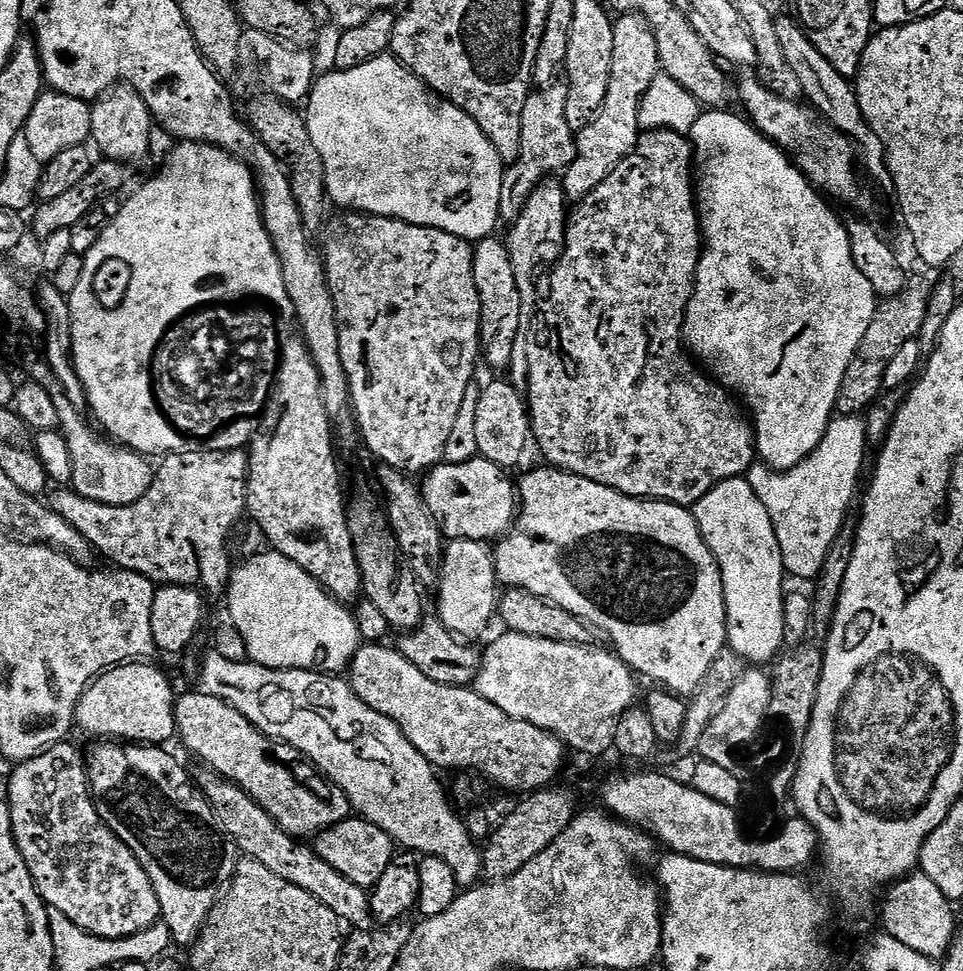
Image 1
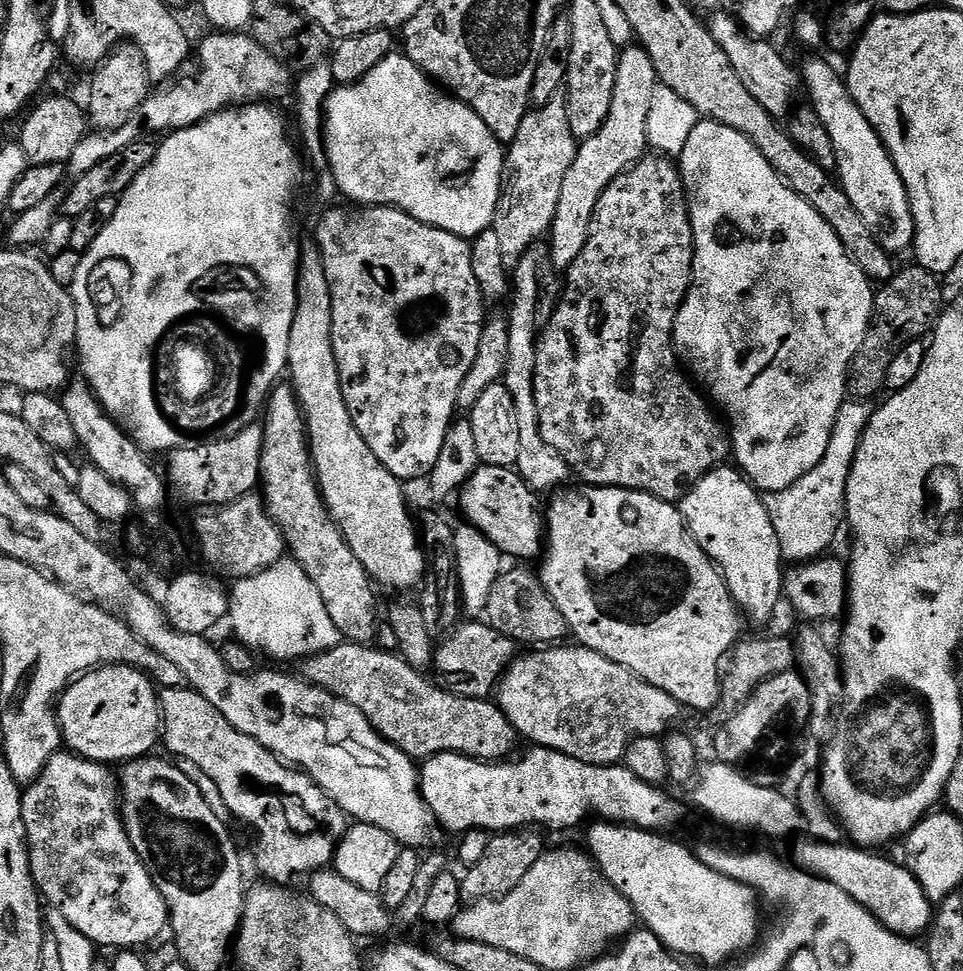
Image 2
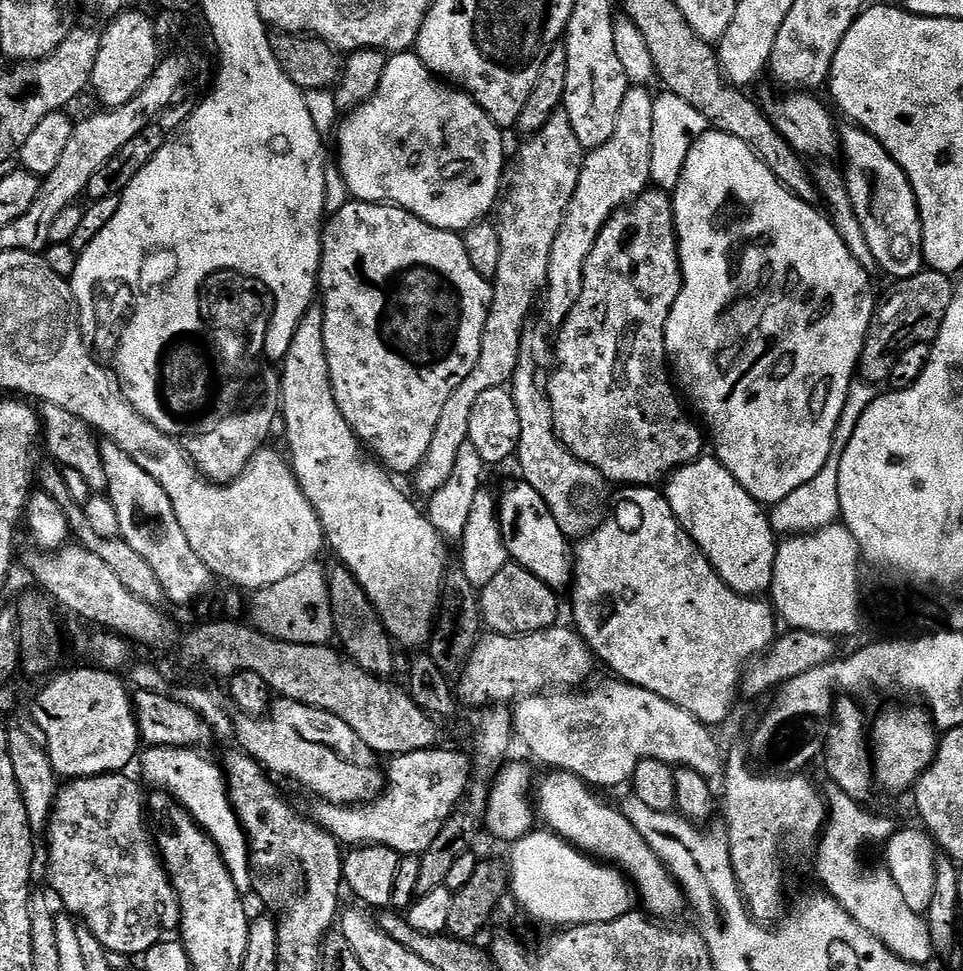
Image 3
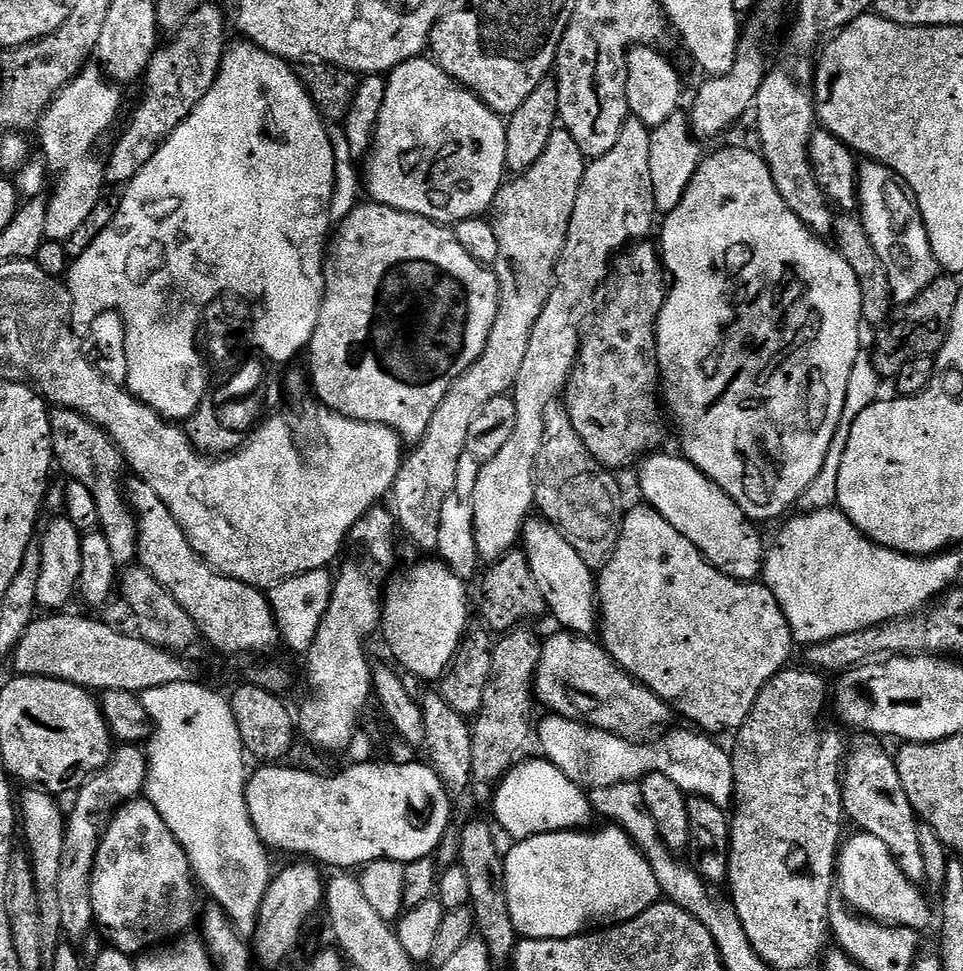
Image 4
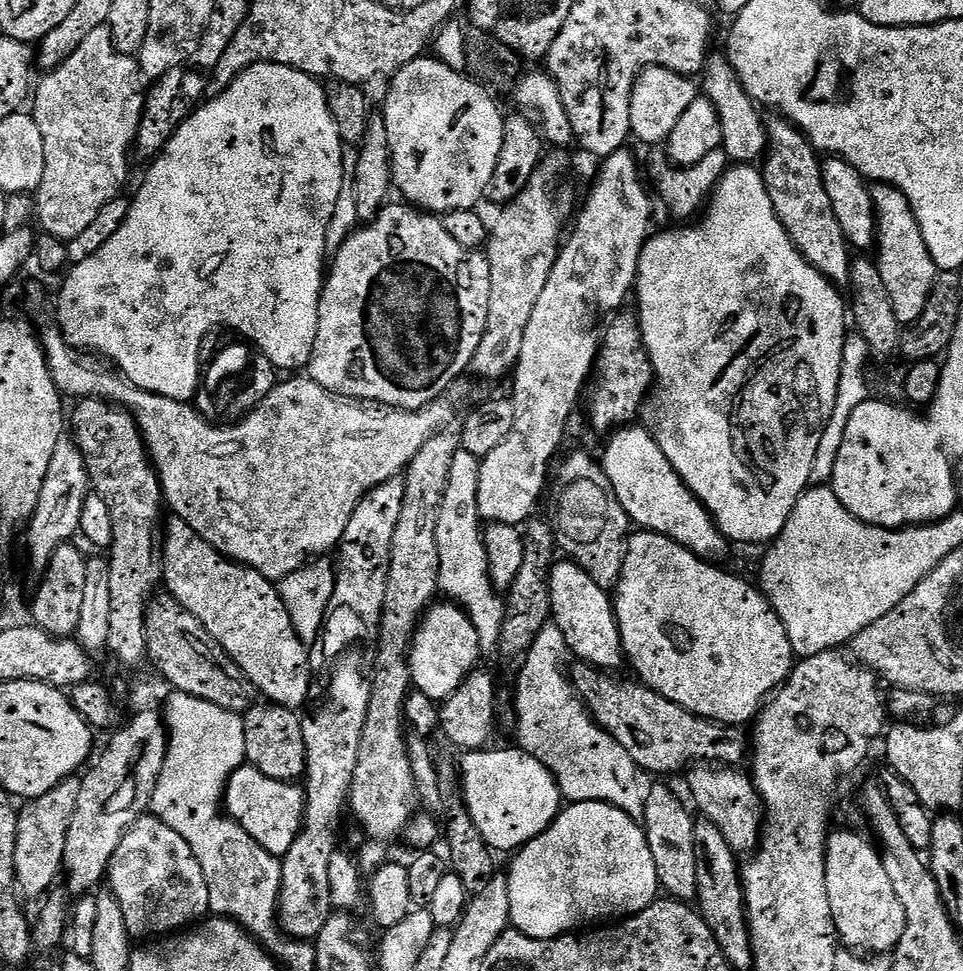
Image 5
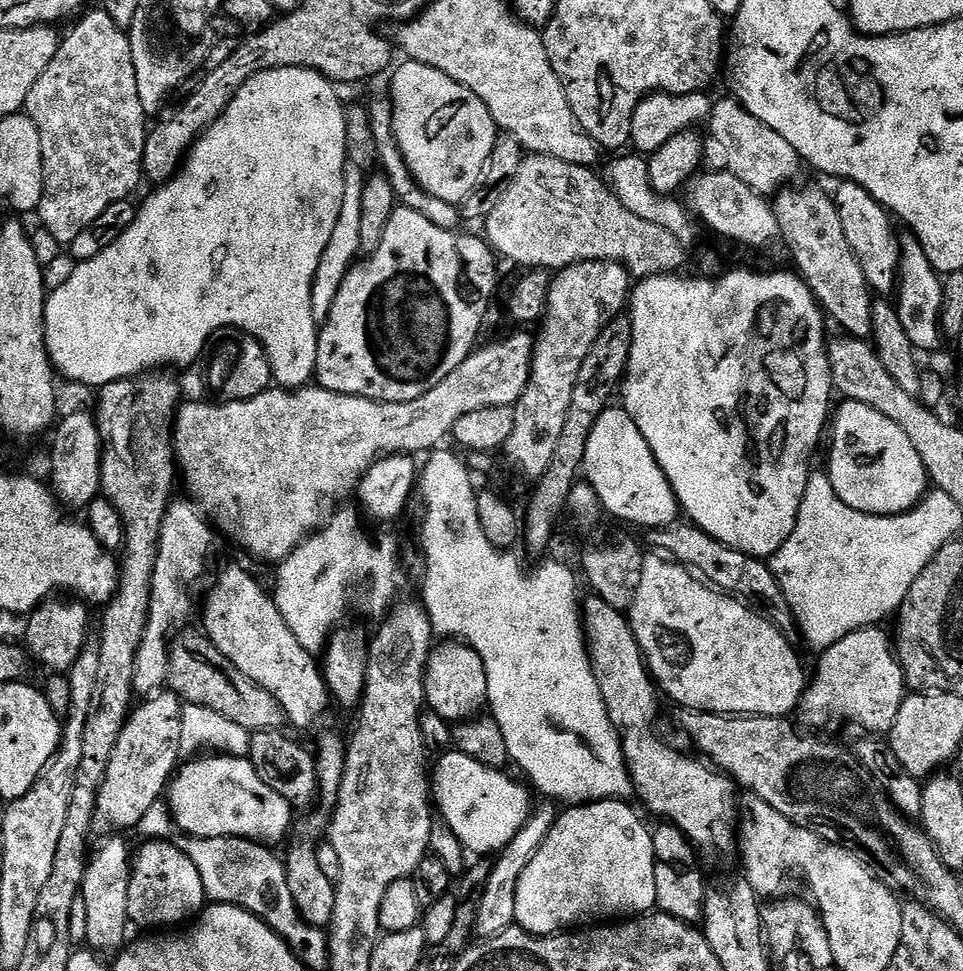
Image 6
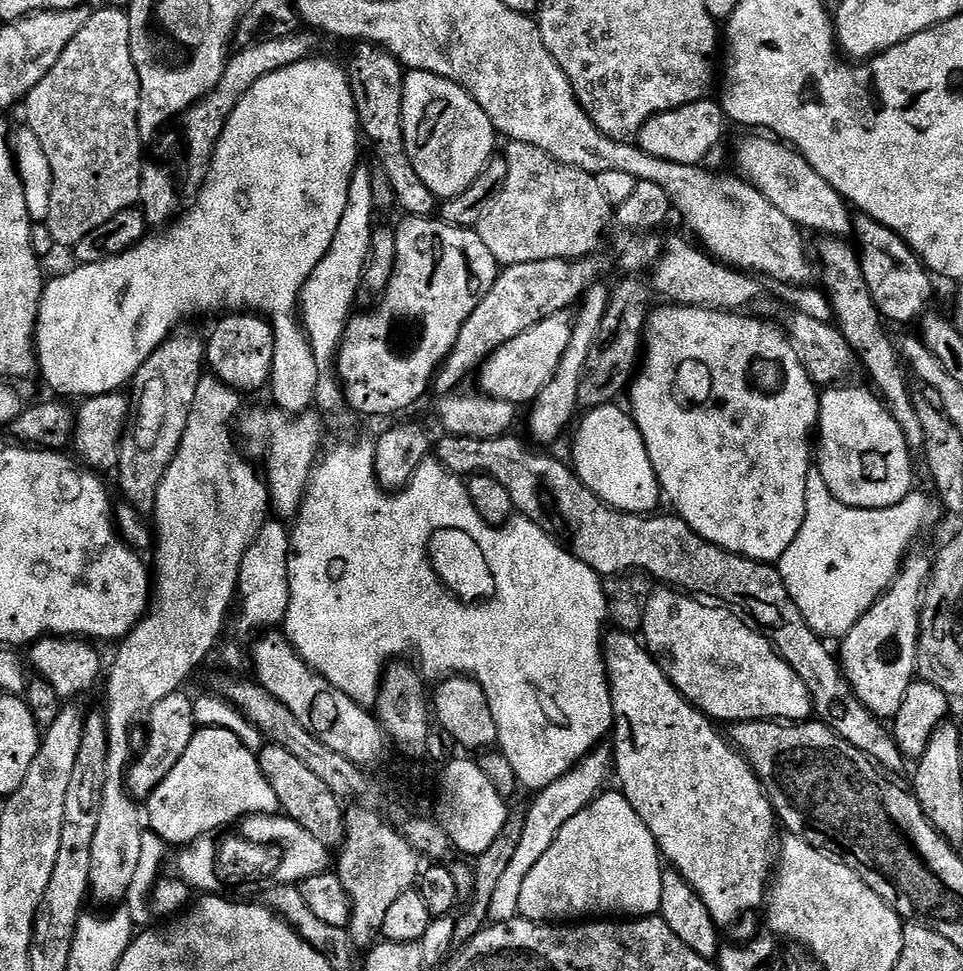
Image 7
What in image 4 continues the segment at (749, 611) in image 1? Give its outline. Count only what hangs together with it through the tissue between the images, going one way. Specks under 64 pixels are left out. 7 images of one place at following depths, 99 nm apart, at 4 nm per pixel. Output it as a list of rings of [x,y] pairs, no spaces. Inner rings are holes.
[[[652,454],[639,465],[640,468],[640,492],[645,496],[647,507],[652,508],[678,534],[686,534],[694,546],[698,546],[701,554],[711,562],[712,565],[722,574],[726,574],[735,580],[752,582],[757,579],[764,571],[764,557],[766,555],[766,540],[760,537],[760,532],[755,523],[748,519],[736,503],[722,491],[713,480],[710,479],[702,470],[698,470],[689,460],[685,460],[683,455],[660,456],[661,454]]]

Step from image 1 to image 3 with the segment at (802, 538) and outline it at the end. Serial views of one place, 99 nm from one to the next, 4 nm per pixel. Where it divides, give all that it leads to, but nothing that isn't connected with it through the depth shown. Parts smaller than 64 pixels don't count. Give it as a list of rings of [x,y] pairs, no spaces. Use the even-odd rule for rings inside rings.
[[[863,378],[853,379],[846,398],[846,406],[842,406],[842,418],[838,418],[838,426],[834,430],[834,442],[826,466],[822,466],[822,470],[818,470],[818,474],[814,474],[814,478],[810,478],[810,482],[806,482],[806,486],[798,486],[798,490],[794,490],[794,494],[782,498],[782,502],[778,502],[771,509],[770,519],[772,527],[776,529],[777,533],[803,534],[822,528],[825,524],[837,523],[840,516],[840,495],[838,494],[840,459],[845,446],[850,442],[850,437],[853,436],[854,430],[858,426],[858,418],[862,418],[862,414],[866,414],[870,402],[874,402],[877,395],[877,385],[870,384]]]

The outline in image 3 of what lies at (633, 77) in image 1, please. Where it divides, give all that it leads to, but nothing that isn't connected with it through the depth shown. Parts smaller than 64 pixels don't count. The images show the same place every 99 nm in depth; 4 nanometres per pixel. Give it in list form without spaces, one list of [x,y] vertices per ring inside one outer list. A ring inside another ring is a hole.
[[[644,86],[629,87],[626,98],[622,98],[622,110],[618,110],[618,123],[614,125],[614,134],[602,146],[591,149],[585,155],[582,174],[578,178],[578,190],[574,190],[574,198],[564,215],[564,226],[558,230],[558,238],[554,238],[554,246],[550,250],[550,266],[548,267],[547,295],[552,295],[552,305],[548,312],[557,322],[568,319],[572,307],[578,302],[584,285],[584,263],[594,250],[594,242],[598,234],[606,226],[606,222],[614,213],[637,200],[642,193],[649,191],[652,175],[650,174],[650,134],[654,134],[654,96]]]

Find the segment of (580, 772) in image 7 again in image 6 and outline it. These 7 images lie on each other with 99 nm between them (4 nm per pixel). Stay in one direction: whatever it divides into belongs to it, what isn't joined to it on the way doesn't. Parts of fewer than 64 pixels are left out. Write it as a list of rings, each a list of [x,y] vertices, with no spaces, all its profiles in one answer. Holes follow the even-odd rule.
[[[544,802],[541,808],[539,805],[528,817],[522,830],[505,846],[503,852],[495,857],[492,873],[484,887],[482,906],[478,912],[477,937],[497,936],[499,932],[505,932],[507,928],[516,924],[516,891],[518,890],[518,882],[522,878],[522,870],[526,870],[526,866],[530,866],[530,858],[534,858],[534,854],[538,854],[542,842],[546,842],[557,815],[558,808],[555,803]]]

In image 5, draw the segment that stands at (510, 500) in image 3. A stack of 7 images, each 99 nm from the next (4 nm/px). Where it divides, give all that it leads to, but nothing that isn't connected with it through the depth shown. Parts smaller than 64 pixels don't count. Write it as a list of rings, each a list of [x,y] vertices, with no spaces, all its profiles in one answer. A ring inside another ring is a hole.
[[[571,558],[557,559],[548,576],[548,589],[552,599],[551,619],[555,627],[564,632],[568,651],[573,657],[587,662],[601,670],[620,670],[625,667],[626,657],[616,621],[616,610],[609,589],[598,586],[581,564]]]

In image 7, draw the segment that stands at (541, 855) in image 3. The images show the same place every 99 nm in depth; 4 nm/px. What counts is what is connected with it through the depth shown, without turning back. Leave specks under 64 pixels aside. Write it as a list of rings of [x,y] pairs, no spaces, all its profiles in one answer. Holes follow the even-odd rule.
[[[605,791],[558,830],[554,846],[530,870],[518,898],[520,916],[537,922],[576,922],[581,918],[657,915],[664,877],[660,864],[656,839],[634,814],[634,806],[619,791]]]

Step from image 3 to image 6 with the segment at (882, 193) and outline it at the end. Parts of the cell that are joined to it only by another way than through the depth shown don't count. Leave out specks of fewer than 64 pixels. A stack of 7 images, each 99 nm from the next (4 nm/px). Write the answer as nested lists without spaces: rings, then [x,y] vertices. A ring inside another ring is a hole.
[[[911,234],[899,237],[900,241],[900,271],[898,273],[898,291],[894,296],[894,303],[898,310],[898,319],[906,329],[906,335],[916,347],[917,353],[936,352],[940,343],[946,340],[942,327],[944,315],[944,280],[941,273],[926,258],[926,250],[918,242],[918,238]]]

